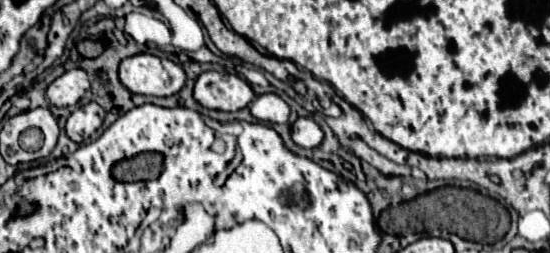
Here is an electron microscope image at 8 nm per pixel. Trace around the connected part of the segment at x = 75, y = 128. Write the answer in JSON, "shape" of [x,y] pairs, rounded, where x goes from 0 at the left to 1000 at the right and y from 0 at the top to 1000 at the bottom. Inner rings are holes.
{"shape":[[[176,407],[147,415],[122,470],[122,502],[118,510],[122,510],[125,549],[133,549],[136,565],[151,565],[155,549],[162,549],[184,502],[187,462],[191,462],[191,439]]]}

